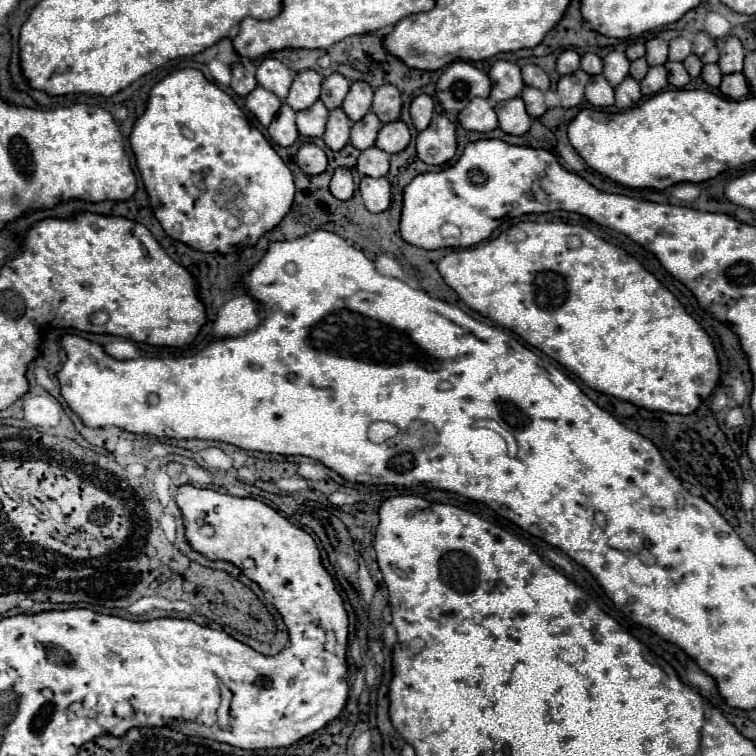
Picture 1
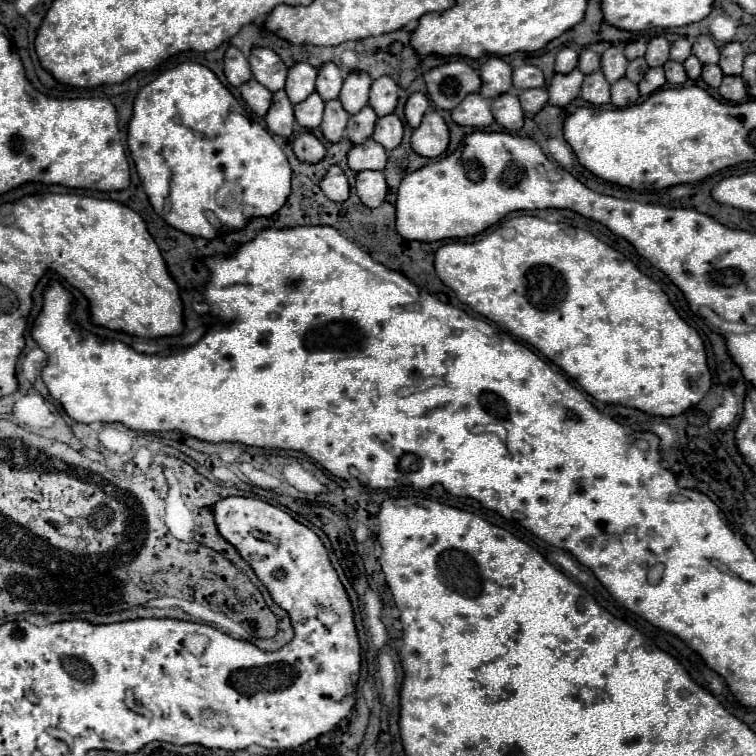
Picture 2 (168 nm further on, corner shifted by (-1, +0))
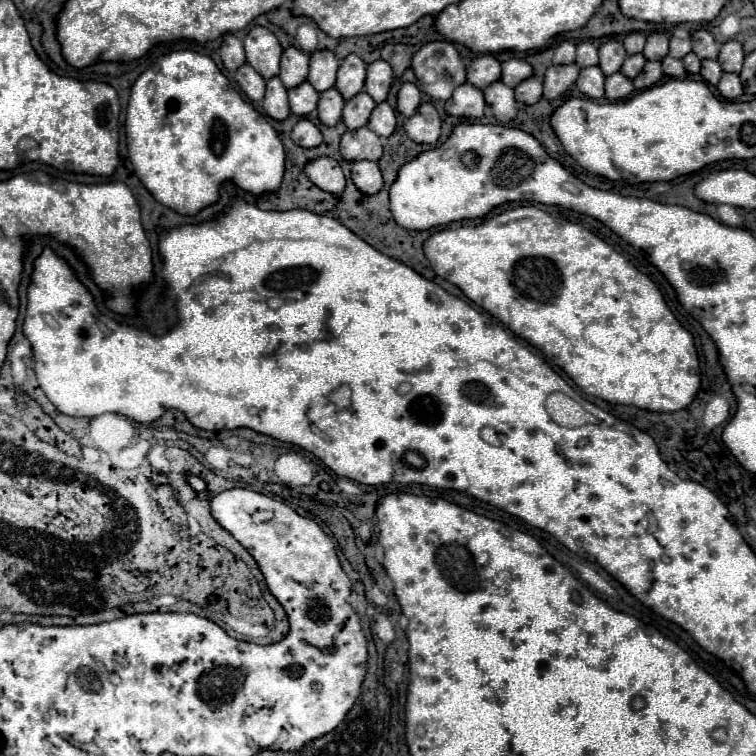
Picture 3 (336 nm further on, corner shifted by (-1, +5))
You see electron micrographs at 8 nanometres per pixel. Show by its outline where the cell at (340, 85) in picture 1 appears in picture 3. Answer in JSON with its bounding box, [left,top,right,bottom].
[307,51,339,91]

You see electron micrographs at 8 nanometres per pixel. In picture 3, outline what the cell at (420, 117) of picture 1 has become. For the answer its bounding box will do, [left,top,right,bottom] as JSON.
[397,83,421,117]

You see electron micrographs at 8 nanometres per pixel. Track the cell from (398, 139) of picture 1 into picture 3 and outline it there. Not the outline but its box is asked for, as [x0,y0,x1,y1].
[367,101,397,137]

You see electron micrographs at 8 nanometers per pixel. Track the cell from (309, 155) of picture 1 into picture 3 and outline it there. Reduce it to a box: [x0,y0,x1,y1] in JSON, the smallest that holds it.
[291,119,323,149]

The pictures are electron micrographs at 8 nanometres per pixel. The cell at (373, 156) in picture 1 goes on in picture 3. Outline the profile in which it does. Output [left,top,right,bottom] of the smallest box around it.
[341,127,383,161]

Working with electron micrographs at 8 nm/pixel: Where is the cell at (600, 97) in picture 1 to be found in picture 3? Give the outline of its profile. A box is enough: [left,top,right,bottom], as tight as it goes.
[575,67,605,99]

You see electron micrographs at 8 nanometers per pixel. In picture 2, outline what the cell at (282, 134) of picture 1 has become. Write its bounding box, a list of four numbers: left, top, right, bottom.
[265,90,295,136]

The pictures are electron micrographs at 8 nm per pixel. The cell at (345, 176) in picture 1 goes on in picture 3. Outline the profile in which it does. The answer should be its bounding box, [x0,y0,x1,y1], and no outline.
[305,157,345,195]

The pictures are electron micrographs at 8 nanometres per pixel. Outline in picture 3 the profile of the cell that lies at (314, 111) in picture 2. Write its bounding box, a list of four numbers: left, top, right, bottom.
[289,81,319,117]

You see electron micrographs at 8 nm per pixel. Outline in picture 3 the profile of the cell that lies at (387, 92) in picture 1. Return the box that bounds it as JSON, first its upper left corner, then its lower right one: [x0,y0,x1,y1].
[365,61,393,103]

